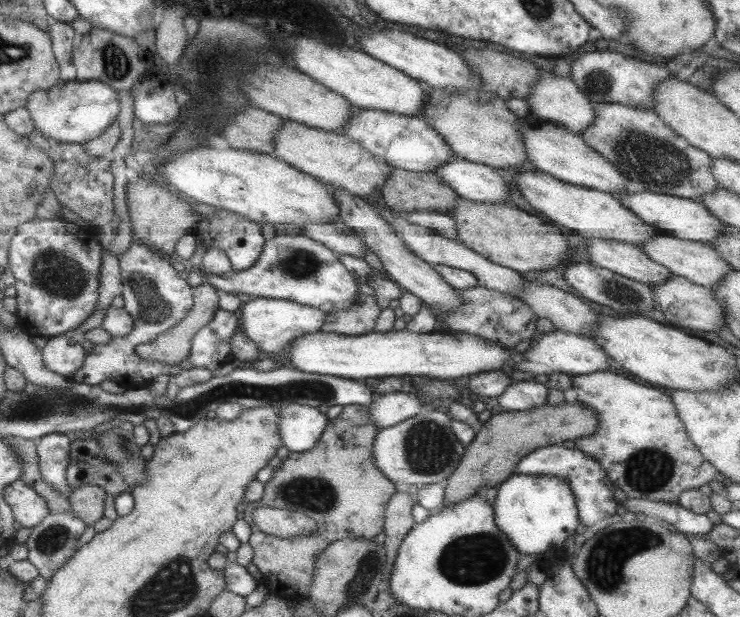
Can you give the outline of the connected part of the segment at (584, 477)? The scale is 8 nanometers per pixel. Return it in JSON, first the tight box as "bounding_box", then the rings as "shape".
{"bounding_box":[514,444,619,529],"shape":[[[563,444],[540,447],[524,456],[518,462],[514,472],[520,475],[550,476],[552,478],[556,476],[567,479],[577,499],[576,505],[581,526],[590,529],[598,521],[617,514],[619,504],[612,494],[613,484],[608,479],[607,473],[600,467],[600,463],[580,450],[564,448]]]}

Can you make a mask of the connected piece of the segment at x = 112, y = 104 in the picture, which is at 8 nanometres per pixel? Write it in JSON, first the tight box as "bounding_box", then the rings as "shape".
{"bounding_box":[25,81,120,143],"shape":[[[58,81],[46,90],[36,90],[30,93],[25,108],[34,121],[35,129],[40,130],[46,137],[56,138],[60,142],[84,143],[102,135],[120,114],[120,92],[100,81]]]}

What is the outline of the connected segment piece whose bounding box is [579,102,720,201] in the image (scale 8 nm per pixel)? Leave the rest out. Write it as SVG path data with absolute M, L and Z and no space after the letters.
M597 102L594 103L594 110L594 121L579 135L590 148L618 167L628 178L631 189L696 201L720 187L710 170L714 159L666 126L653 108L640 109L615 102Z

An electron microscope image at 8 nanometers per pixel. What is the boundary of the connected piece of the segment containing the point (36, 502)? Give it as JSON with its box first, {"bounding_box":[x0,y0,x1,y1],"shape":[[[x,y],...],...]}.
{"bounding_box":[4,479,51,530],"shape":[[[21,479],[5,487],[4,497],[22,527],[32,530],[51,513],[47,501]]]}

